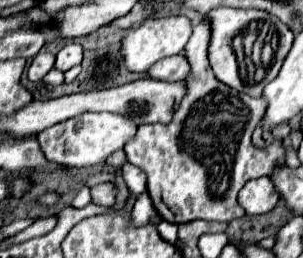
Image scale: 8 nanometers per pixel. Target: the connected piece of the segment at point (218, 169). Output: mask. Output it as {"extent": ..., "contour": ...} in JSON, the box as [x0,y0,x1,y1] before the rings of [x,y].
{"extent":[125,18,285,224],"contour":[[[201,18],[197,26],[193,26],[193,36],[185,48],[187,60],[191,62],[191,74],[187,78],[187,94],[171,124],[139,126],[137,136],[125,146],[129,162],[147,174],[147,192],[155,210],[163,220],[173,224],[197,218],[215,222],[241,218],[245,210],[237,202],[237,192],[243,184],[251,178],[267,176],[273,166],[285,162],[281,140],[275,140],[263,150],[257,150],[251,144],[251,134],[267,104],[261,98],[251,98],[245,92],[223,86],[223,82],[211,74],[207,62],[209,40],[211,24],[207,18]]]}

